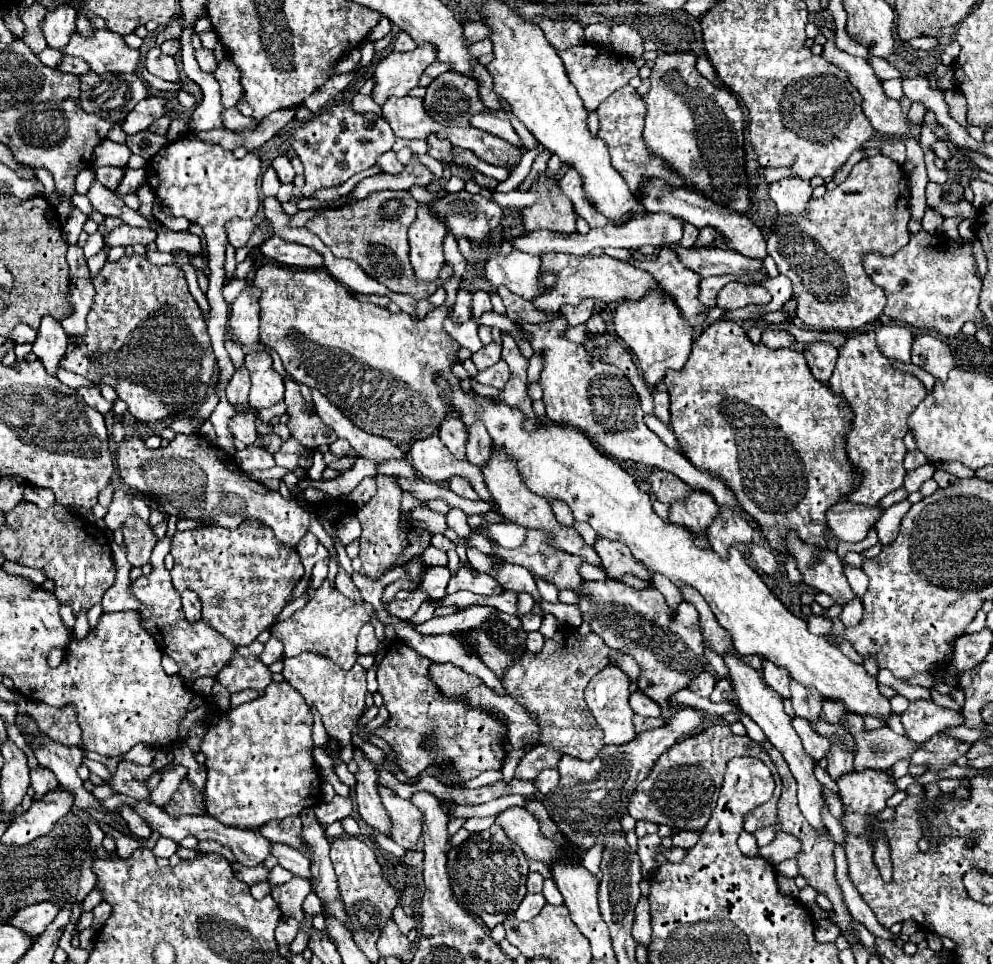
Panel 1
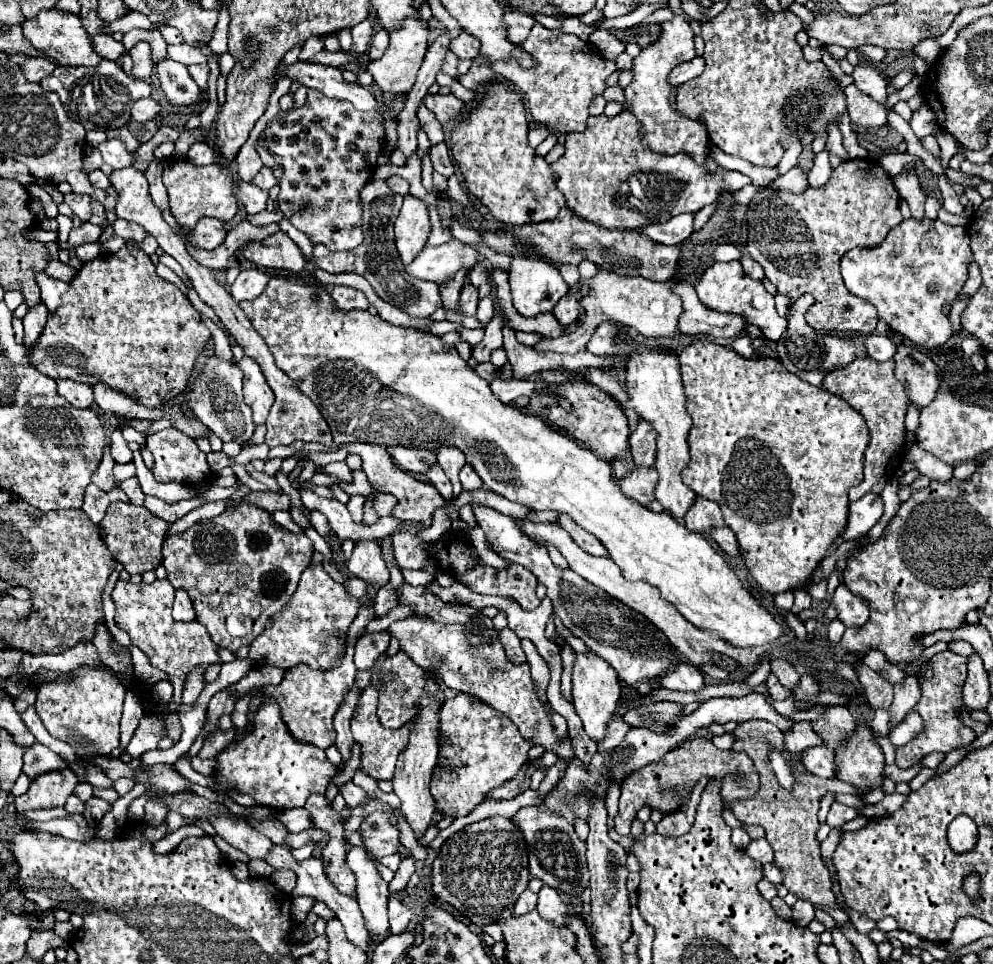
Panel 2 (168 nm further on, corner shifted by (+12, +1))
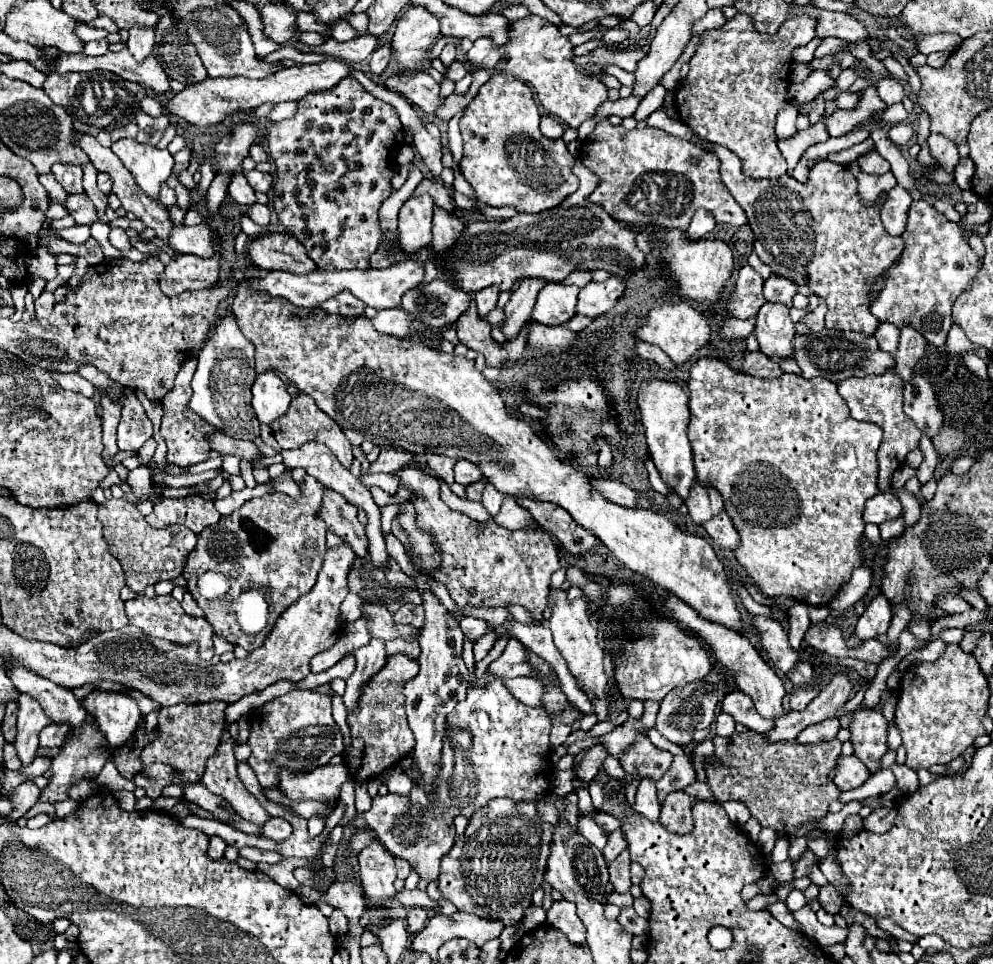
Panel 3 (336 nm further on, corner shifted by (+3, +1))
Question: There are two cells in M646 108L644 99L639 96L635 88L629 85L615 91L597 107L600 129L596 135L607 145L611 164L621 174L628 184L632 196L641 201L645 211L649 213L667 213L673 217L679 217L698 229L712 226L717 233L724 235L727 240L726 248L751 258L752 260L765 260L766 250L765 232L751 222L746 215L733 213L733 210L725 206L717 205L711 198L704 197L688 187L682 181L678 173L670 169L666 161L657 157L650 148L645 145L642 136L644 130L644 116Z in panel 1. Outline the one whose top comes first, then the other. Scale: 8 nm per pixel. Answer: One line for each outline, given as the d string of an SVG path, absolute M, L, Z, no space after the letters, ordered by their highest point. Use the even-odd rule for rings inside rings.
M629 85L615 91L597 107L600 129L596 135L607 145L611 164L621 174L628 184L632 196L640 201L641 187L651 180L660 180L671 189L686 189L688 184L682 181L678 173L670 169L666 161L657 157L650 148L645 145L642 136L644 130L644 116L646 108L644 99L639 96L635 88Z
M651 180L641 187L640 201L645 207L645 211L649 213L672 214L673 217L679 217L685 223L693 225L698 229L712 226L717 233L724 235L724 238L727 240L726 248L737 251L742 256L752 260L763 261L768 254L764 230L755 226L746 215L733 213L733 210L717 205L717 202L714 202L711 198L704 197L704 194L694 191L691 187L671 189L663 182L660 182L660 180Z

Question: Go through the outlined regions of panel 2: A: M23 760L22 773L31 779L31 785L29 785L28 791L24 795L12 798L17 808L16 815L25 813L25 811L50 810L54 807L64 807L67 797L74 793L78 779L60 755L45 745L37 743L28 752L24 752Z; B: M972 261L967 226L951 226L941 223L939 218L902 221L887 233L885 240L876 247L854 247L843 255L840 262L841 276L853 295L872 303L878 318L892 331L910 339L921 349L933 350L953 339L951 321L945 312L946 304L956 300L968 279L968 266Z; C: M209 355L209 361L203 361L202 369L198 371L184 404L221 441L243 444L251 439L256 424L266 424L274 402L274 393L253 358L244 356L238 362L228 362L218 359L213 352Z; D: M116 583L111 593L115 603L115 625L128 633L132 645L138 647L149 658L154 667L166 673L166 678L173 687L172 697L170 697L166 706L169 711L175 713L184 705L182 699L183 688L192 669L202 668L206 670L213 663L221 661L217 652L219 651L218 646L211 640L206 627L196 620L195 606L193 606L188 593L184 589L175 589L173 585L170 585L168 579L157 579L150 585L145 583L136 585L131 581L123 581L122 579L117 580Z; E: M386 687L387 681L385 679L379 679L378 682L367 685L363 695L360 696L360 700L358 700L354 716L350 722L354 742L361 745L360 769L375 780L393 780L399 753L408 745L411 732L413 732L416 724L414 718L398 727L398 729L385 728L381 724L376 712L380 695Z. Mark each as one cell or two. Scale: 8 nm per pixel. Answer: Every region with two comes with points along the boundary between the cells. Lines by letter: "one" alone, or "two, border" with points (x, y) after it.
A: two, border (67, 767), (44, 772), (31, 781)
B: one
C: two, border (236, 362), (242, 377), (243, 402), (251, 410), (251, 418), (255, 424)
D: two, border (176, 589), (171, 605), (171, 615), (176, 620), (195, 620)
E: one

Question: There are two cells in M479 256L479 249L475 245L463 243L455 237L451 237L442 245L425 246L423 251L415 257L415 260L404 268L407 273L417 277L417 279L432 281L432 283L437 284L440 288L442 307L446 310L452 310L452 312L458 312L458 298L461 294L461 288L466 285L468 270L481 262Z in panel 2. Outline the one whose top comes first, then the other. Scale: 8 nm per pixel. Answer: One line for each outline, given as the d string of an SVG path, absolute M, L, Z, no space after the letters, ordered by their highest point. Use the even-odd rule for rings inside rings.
M455 237L436 247L425 246L405 271L417 279L432 281L439 287L452 280L461 268L471 270L480 263L479 249L475 245L463 243Z
M461 268L460 272L456 273L456 276L452 277L452 280L447 281L441 285L440 295L442 298L442 307L446 310L452 310L452 312L458 312L458 298L461 294L462 286L466 285L467 273L466 268Z

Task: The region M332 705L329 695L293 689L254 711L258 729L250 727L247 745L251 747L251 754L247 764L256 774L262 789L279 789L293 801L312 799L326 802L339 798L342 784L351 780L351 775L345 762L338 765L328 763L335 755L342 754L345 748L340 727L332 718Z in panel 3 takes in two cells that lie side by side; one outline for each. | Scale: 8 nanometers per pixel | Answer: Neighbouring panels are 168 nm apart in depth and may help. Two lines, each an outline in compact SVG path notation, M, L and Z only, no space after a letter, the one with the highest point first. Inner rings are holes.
M293 689L255 710L253 717L258 719L258 729L250 727L247 745L251 747L247 764L253 769L262 789L278 789L280 773L289 770L291 773L310 772L311 769L328 765L329 761L344 751L343 736L340 727L332 718L332 701L329 695L321 695L312 690Z
M344 763L317 767L305 773L280 773L279 790L293 801L312 799L326 802L338 799L342 784L351 780L351 775Z

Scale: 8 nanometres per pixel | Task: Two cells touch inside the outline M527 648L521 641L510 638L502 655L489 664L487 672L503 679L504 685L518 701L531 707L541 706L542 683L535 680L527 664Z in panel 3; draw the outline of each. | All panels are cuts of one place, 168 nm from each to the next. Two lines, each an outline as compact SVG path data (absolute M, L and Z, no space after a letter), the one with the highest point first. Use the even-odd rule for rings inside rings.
M510 638L502 655L489 664L487 672L491 676L507 680L533 675L526 662L527 650L521 641Z
M534 675L523 676L511 680L503 679L504 685L518 701L531 707L541 706L543 696L542 683L535 680Z

